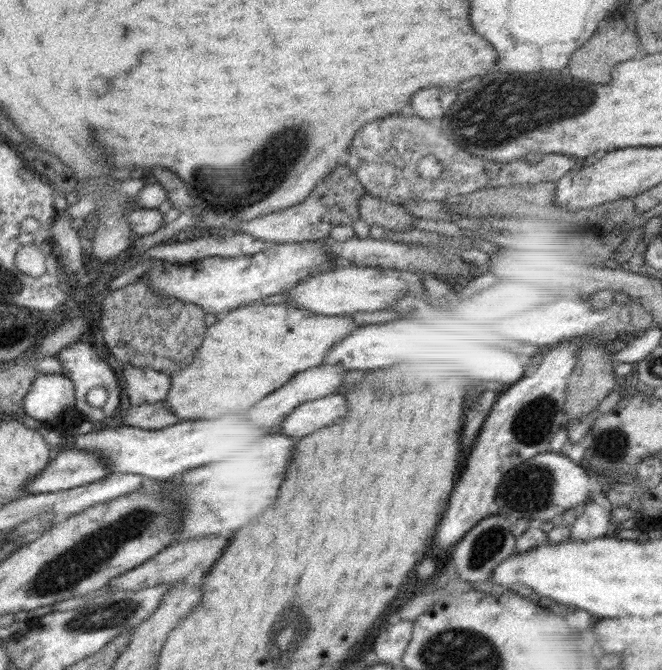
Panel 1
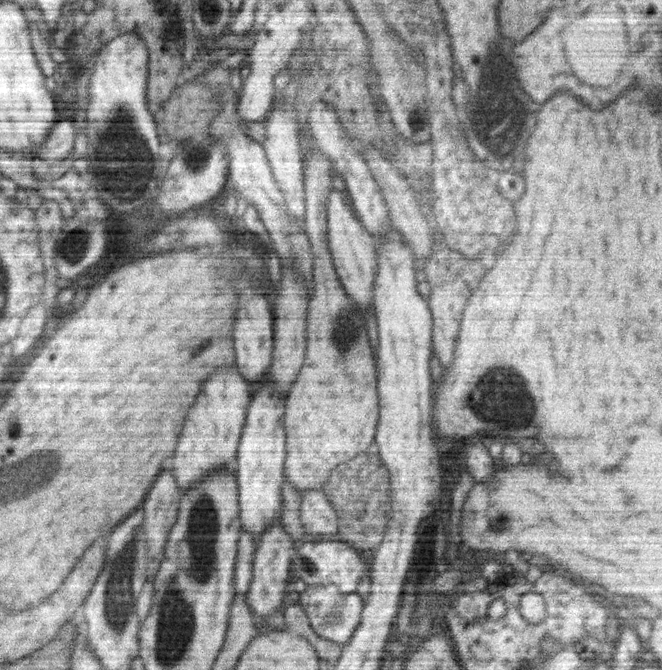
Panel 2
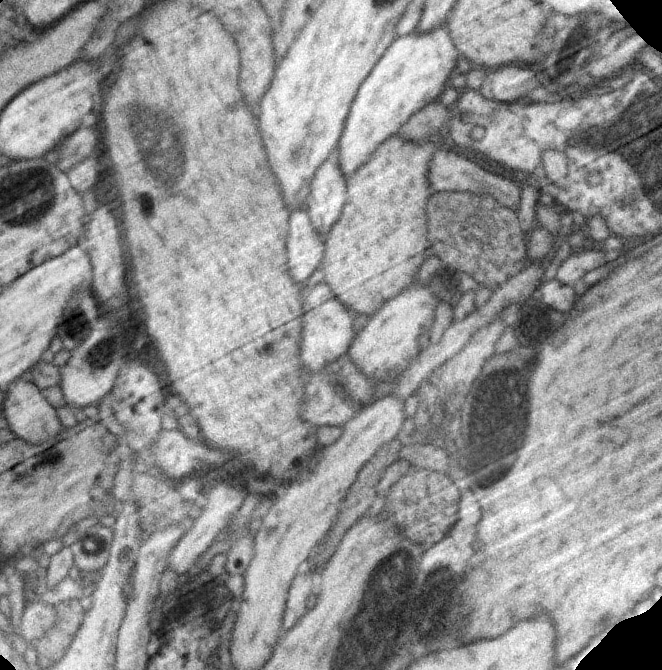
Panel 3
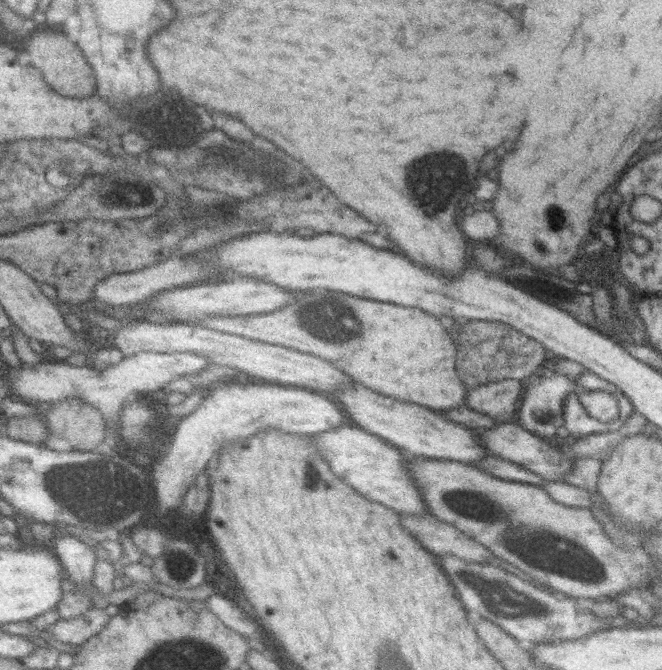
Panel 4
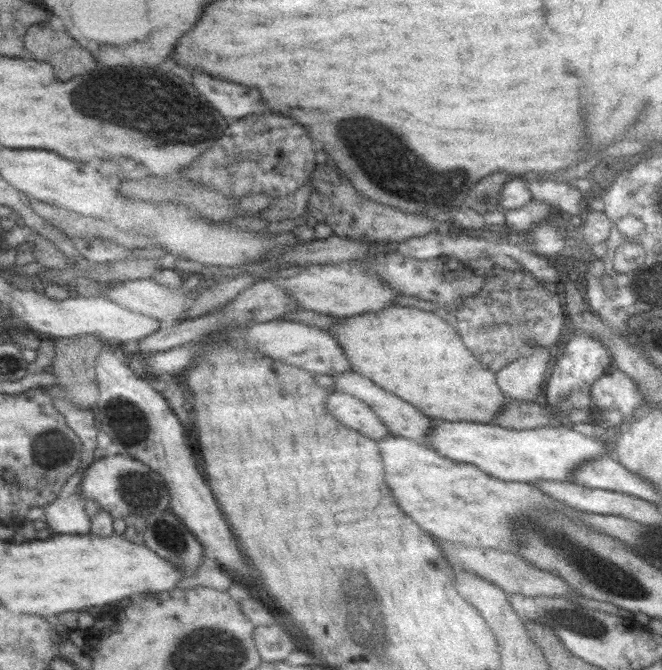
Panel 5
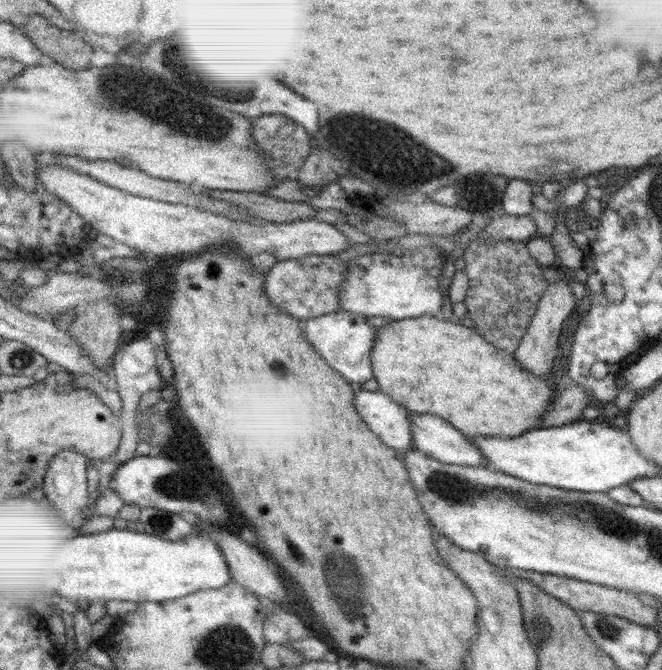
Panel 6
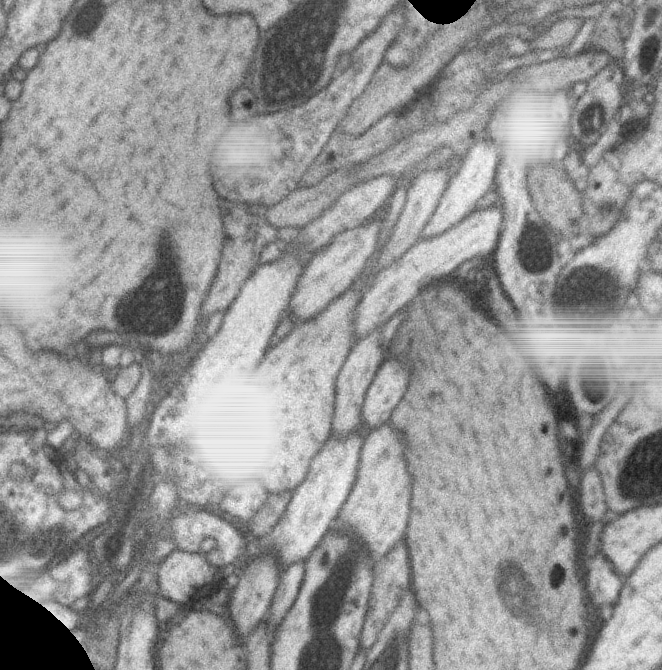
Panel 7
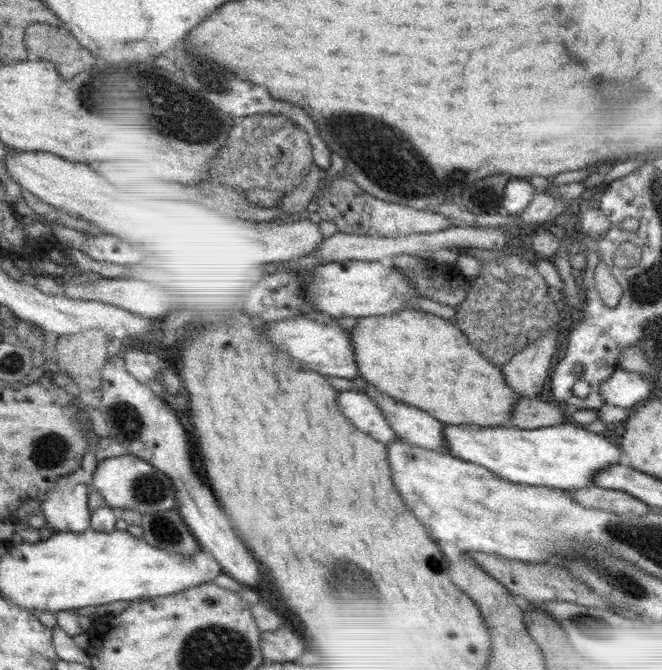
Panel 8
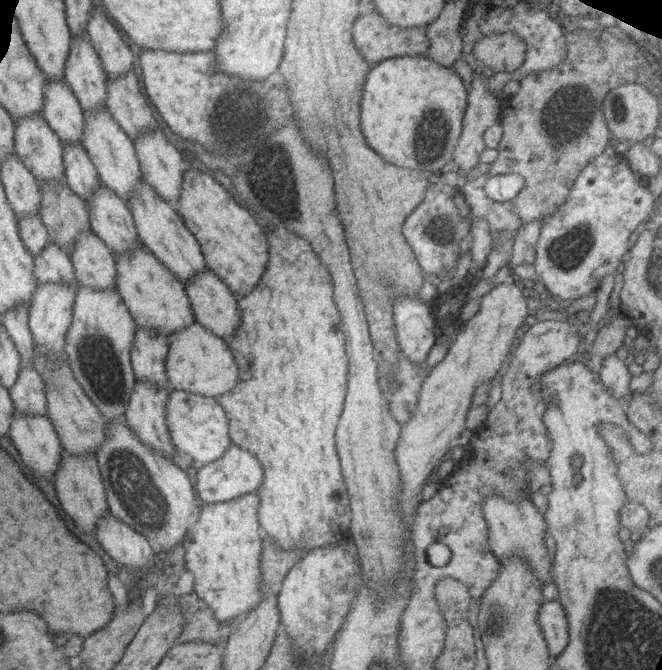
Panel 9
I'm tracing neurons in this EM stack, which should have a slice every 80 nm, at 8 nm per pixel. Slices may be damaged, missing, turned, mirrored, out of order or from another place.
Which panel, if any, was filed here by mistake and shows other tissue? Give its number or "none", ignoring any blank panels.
9

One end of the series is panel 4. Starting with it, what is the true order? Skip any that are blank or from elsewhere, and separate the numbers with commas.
4, 2, 7, 1, 5, 8, 3, 6

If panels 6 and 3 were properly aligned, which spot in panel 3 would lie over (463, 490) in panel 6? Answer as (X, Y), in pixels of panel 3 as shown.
(309, 132)

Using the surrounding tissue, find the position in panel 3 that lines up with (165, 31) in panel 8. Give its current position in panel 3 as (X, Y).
(435, 665)

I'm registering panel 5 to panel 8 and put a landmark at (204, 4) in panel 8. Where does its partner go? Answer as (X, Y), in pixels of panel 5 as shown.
(204, 4)

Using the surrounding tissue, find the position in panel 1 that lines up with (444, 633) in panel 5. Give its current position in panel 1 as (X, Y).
(217, 633)

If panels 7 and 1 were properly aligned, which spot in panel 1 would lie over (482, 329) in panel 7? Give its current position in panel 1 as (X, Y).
(441, 439)

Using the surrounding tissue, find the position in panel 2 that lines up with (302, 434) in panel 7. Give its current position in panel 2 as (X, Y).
(306, 435)

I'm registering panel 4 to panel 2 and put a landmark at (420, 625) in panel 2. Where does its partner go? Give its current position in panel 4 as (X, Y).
(634, 323)

